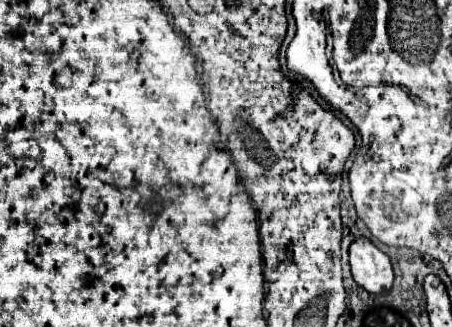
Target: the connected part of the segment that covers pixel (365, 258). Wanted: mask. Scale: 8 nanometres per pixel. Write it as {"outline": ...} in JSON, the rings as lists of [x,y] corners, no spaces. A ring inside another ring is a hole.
{"outline":[[[356,239],[350,245],[350,267],[354,281],[368,293],[384,293],[392,287],[390,259],[370,239]]]}

